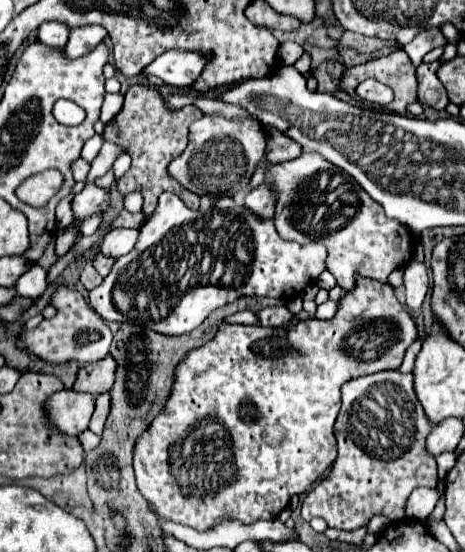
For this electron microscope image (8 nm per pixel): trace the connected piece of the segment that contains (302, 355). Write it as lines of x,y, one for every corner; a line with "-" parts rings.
356,277
356,287
340,299
336,315
328,321
312,317
312,319
298,321
296,325
282,327
282,329
278,329
278,333
276,333
276,329
268,329
268,327
262,329
262,325
246,327
246,325
222,323
220,331
216,331
216,335
208,343
204,343
204,347
188,351
188,355
182,359
180,367
176,367
172,395
168,397
164,411
160,411
160,415
156,415
156,419
150,423
148,431
144,431
144,435
140,435
140,439
136,439
134,471
136,471
136,479
138,479
136,483
138,483
140,493
154,505
154,509
160,517
190,525
198,531
206,531
214,519
224,517
224,515
238,519
242,523
256,523
260,519
268,519
268,517
276,519
280,515
280,511
288,505
292,495
304,493
306,489
310,489
310,485
314,485
322,477
322,473
336,461
334,421
340,411
340,385
352,377
360,377
360,375
368,375
368,373
376,373
376,371
384,371
384,369
398,369
406,349
412,345
416,335
418,335
416,323
408,315
404,305
396,299
394,287
390,283
380,283
380,281
364,279
364,277

